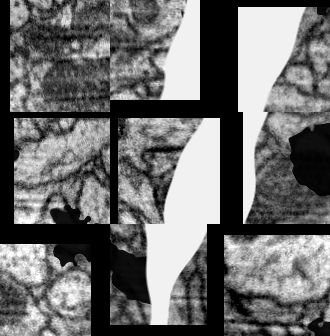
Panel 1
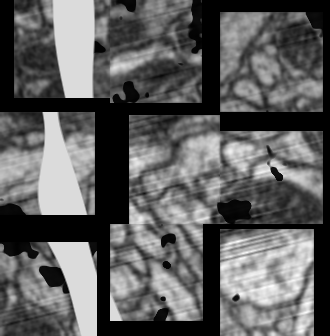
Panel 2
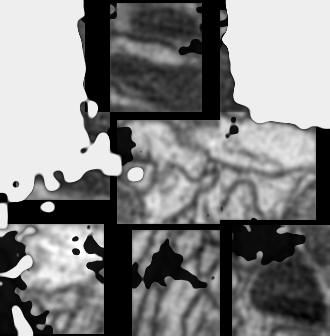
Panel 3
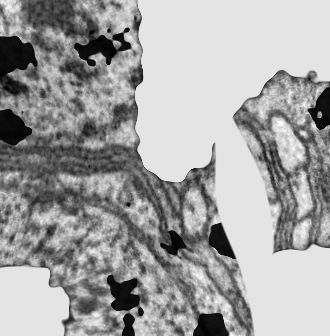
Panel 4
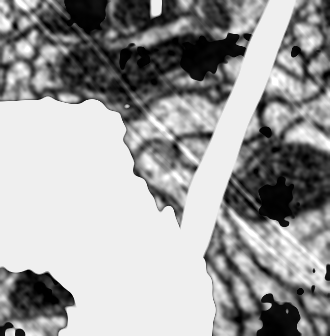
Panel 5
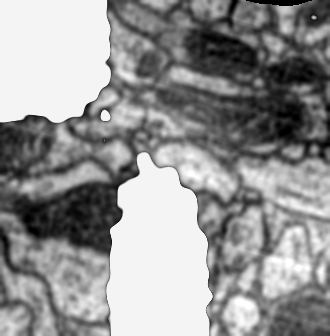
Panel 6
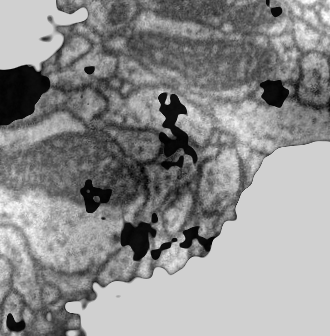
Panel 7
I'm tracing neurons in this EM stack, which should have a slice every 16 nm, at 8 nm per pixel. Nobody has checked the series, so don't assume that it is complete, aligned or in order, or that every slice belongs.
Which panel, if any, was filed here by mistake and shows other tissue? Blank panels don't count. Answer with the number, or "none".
4

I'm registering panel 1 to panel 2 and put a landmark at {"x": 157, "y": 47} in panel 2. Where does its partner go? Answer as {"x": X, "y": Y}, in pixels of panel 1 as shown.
{"x": 111, "y": 17}

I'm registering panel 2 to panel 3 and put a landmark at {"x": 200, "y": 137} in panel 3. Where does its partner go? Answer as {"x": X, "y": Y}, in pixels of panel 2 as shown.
{"x": 149, "y": 155}

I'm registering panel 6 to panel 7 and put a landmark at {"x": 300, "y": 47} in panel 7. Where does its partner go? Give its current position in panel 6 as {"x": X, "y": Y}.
{"x": 329, "y": 105}

